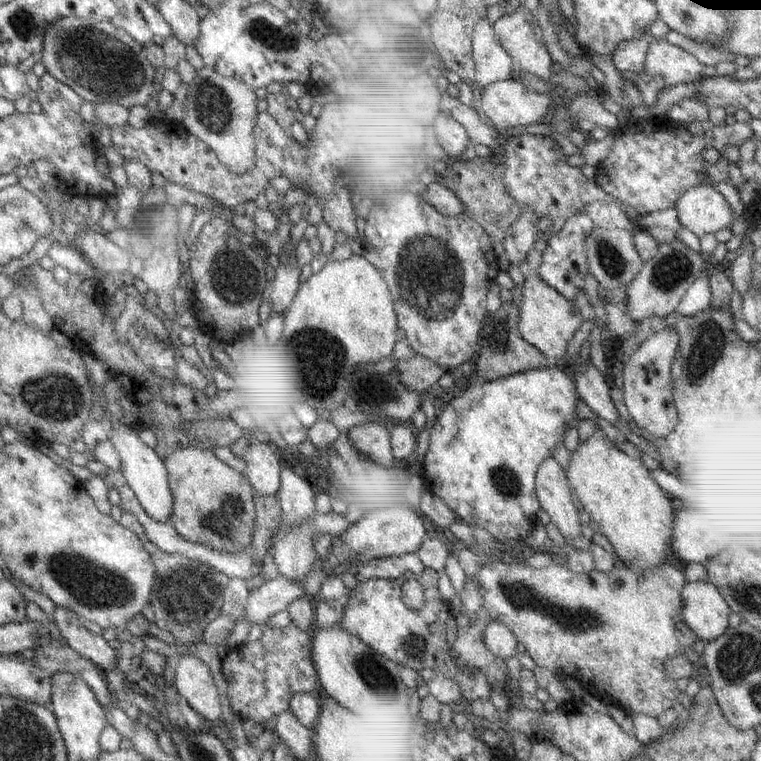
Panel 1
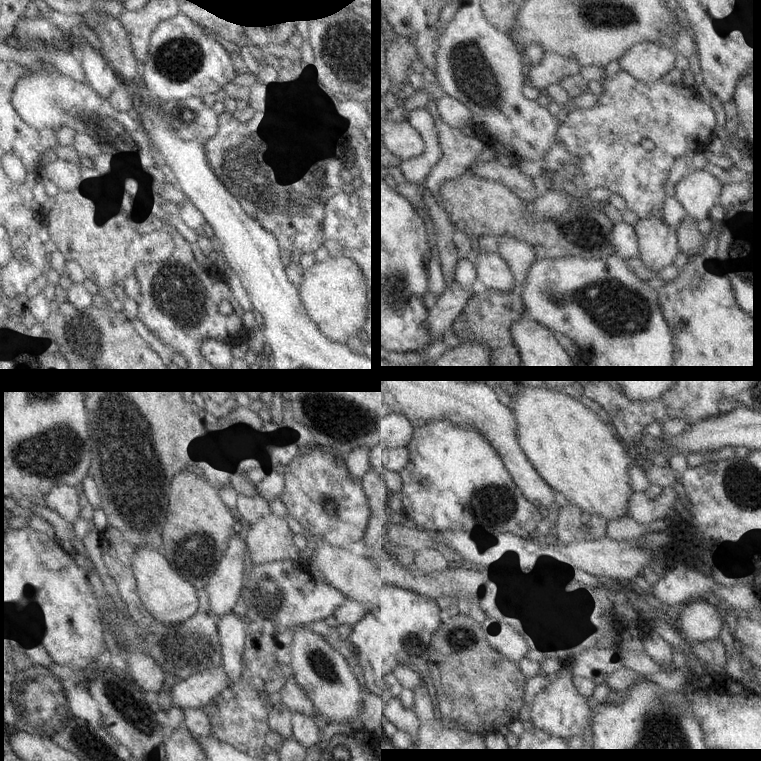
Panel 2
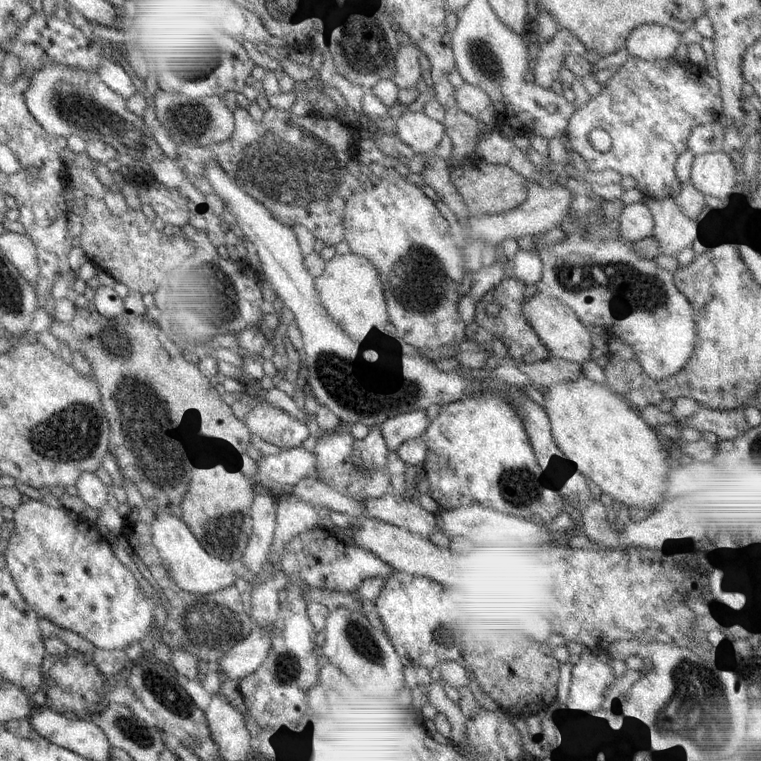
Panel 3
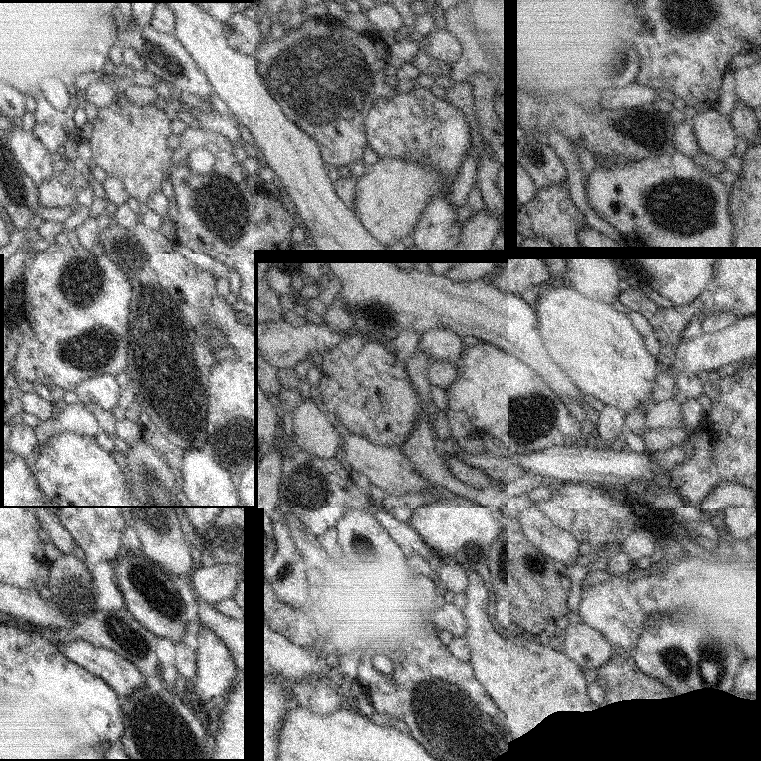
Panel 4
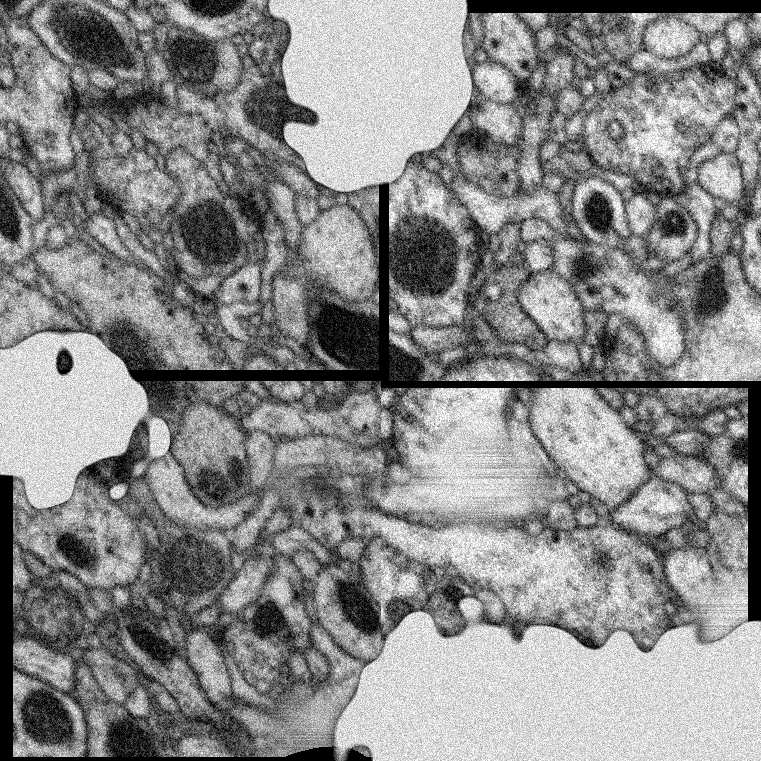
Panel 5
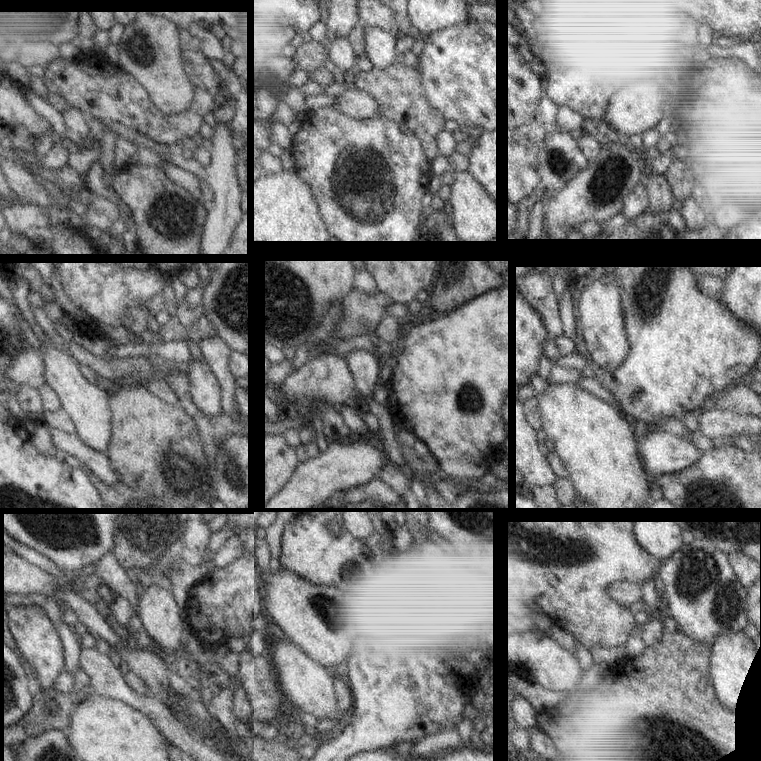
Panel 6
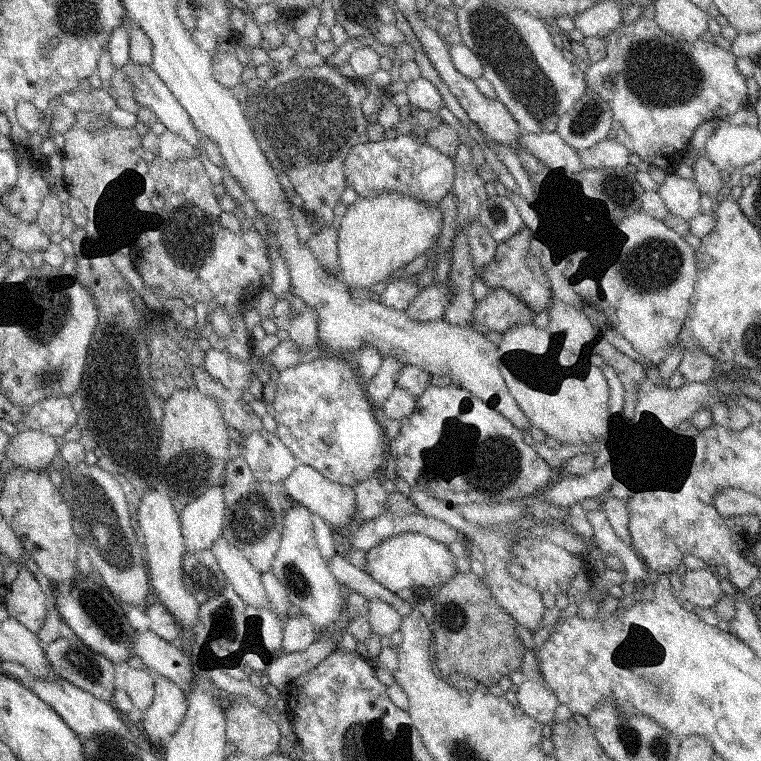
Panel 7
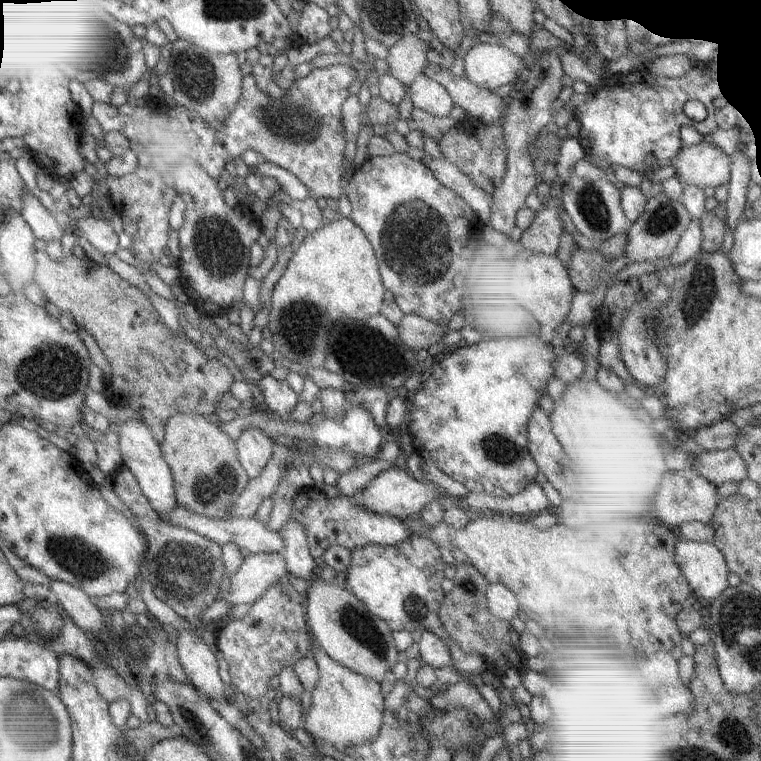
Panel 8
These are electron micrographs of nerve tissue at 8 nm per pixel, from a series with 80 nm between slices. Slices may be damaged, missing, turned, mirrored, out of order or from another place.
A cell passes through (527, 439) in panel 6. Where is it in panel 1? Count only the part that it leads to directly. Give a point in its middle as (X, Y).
(551, 488)

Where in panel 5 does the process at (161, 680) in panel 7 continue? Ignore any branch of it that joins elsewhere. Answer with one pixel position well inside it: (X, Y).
(209, 668)

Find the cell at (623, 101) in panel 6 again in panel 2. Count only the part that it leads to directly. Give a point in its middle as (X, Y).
(699, 193)

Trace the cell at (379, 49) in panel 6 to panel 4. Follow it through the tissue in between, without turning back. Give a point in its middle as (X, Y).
(439, 44)

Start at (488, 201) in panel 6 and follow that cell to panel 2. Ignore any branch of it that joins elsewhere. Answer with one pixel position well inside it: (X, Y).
(541, 357)

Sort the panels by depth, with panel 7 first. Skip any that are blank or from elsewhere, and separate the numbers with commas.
7, 4, 2, 3, 5, 8, 1, 6

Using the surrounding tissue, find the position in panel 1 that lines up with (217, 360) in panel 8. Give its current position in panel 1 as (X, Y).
(224, 388)

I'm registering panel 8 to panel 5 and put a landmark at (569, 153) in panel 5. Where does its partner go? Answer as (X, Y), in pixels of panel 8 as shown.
(561, 141)

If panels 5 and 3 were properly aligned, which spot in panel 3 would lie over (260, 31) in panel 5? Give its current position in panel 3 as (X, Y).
(251, 89)

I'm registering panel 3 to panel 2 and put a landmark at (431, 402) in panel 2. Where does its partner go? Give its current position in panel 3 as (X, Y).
(450, 389)

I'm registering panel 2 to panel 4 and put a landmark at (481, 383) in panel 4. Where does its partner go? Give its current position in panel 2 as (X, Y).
(434, 466)

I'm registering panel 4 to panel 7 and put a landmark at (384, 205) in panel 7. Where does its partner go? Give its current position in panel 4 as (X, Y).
(408, 158)

